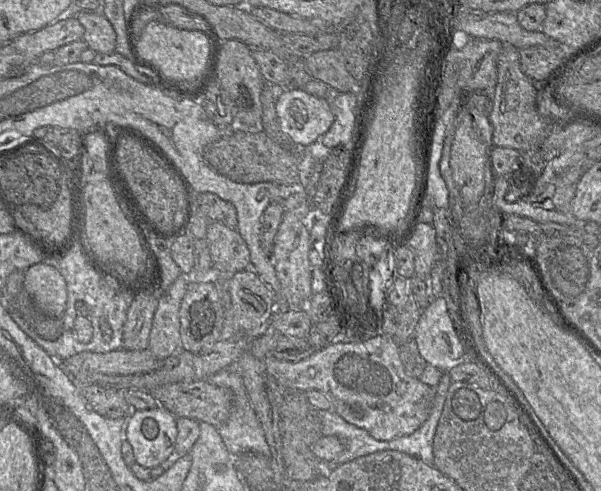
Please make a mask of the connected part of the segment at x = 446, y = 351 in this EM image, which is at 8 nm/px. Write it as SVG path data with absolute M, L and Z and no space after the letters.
M432 296L422 310L413 340L426 363L443 372L467 359L442 296Z

